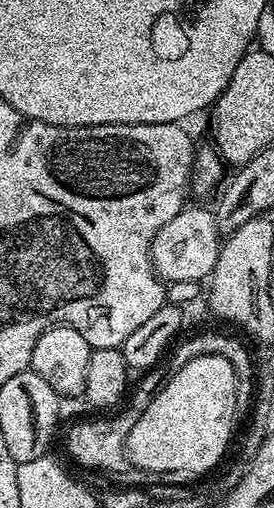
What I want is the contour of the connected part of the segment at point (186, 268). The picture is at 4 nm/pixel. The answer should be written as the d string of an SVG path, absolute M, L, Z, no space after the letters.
M184 207L183 211L178 212L173 218L169 218L169 222L165 222L165 226L161 226L161 230L157 230L157 234L151 243L151 265L155 268L155 275L164 282L193 282L206 281L211 275L213 266L217 266L217 258L219 257L219 245L221 243L221 233L219 224L215 220L214 211L208 208L191 208Z

